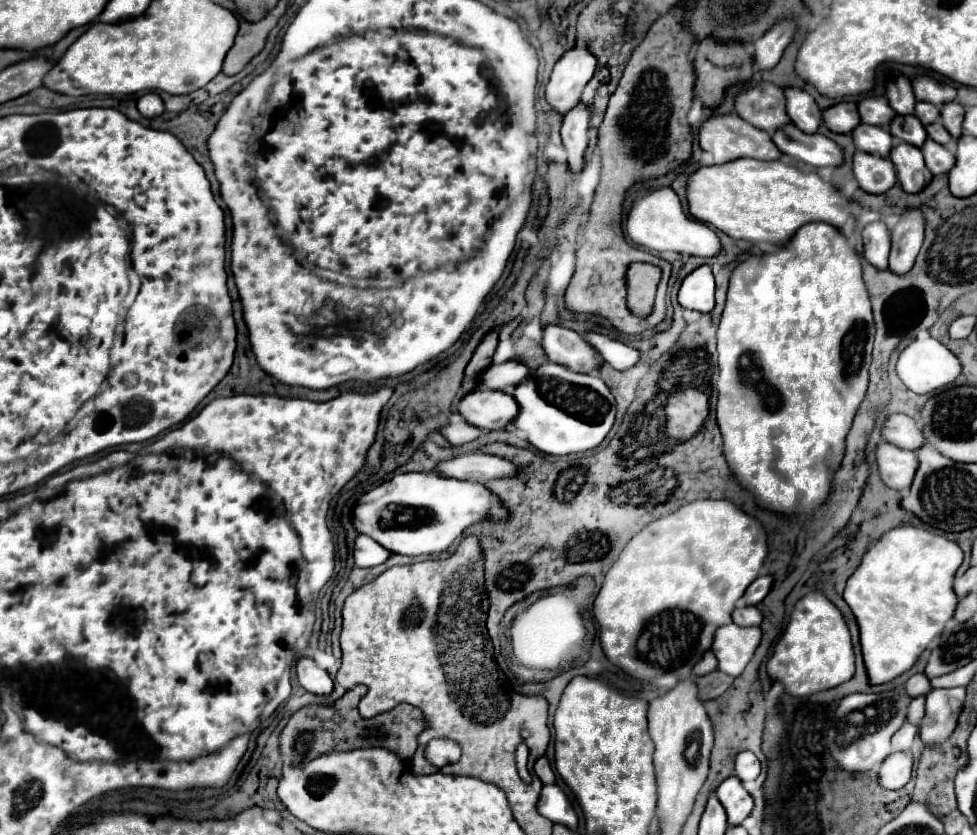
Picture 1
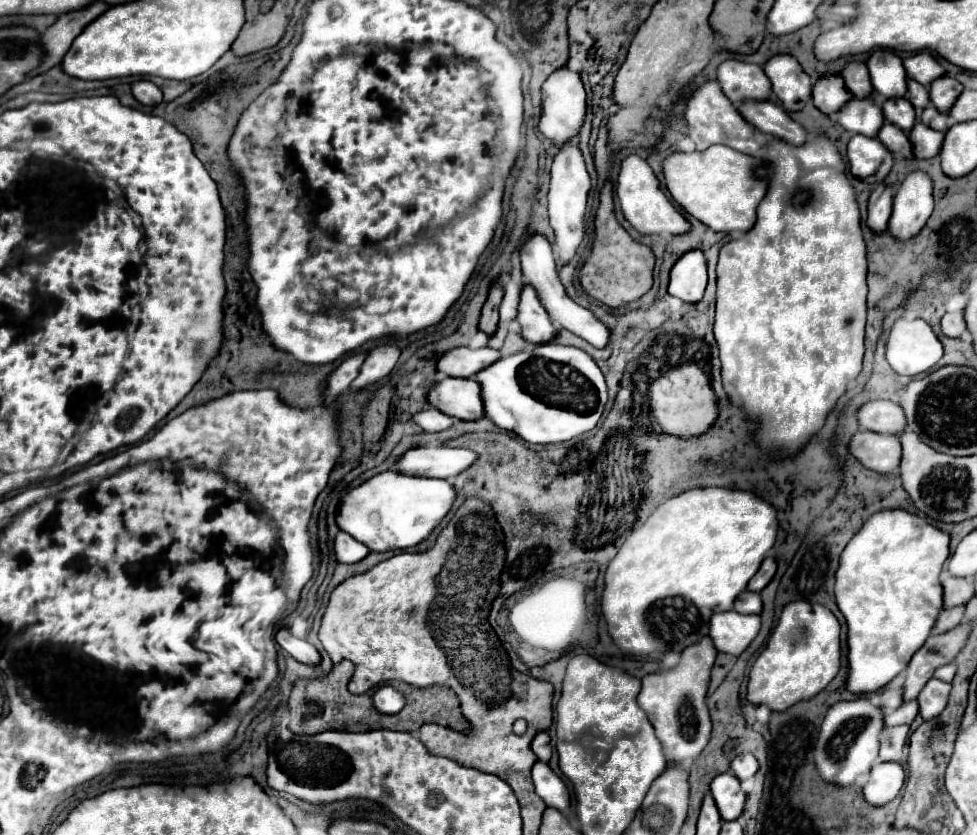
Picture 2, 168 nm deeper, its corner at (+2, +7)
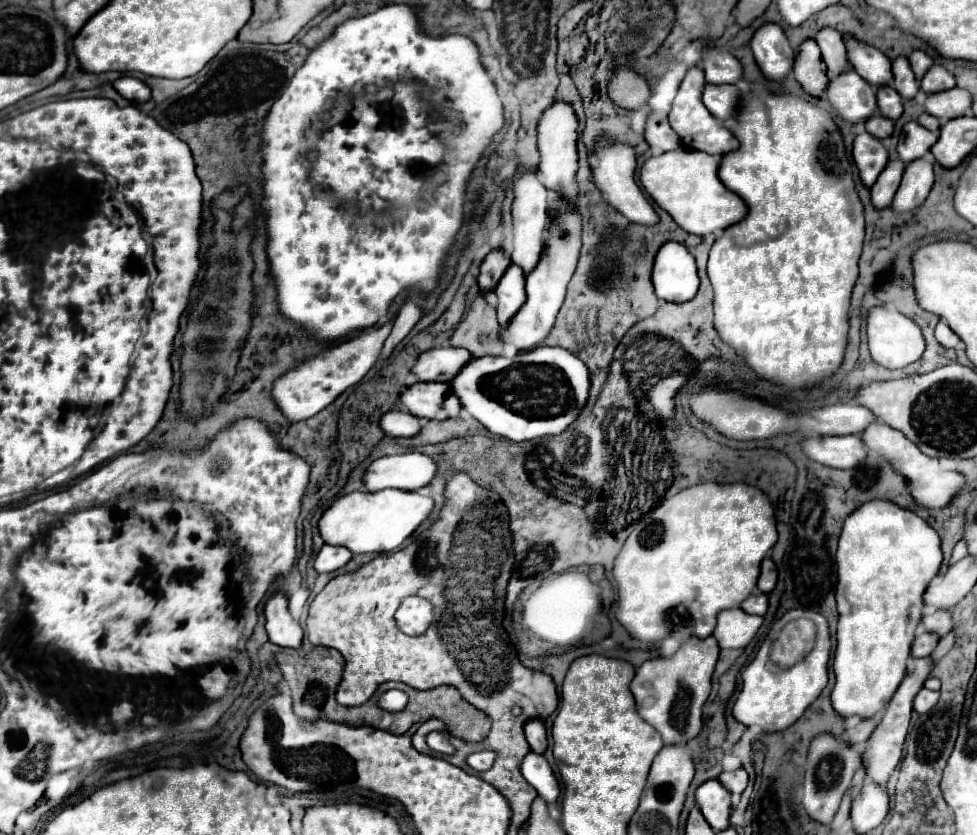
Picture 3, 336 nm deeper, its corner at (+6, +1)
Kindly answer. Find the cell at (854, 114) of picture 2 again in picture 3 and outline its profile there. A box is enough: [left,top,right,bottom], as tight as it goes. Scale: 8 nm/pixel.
[826,68,876,124]

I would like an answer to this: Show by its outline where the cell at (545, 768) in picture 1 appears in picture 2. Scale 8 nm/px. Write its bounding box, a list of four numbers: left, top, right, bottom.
[532,732,552,762]

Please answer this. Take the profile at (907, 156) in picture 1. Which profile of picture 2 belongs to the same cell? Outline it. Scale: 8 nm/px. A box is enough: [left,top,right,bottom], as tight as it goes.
[878,124,914,160]

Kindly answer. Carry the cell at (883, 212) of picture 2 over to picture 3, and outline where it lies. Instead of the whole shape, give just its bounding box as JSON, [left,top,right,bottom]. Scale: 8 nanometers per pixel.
[872,160,904,208]

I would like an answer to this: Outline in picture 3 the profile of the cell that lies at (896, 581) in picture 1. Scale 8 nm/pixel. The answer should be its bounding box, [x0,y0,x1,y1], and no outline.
[832,500,942,718]

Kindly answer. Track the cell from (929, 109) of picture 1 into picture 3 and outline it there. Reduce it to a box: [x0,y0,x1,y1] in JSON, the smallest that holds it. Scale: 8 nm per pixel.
[892,56,920,98]

